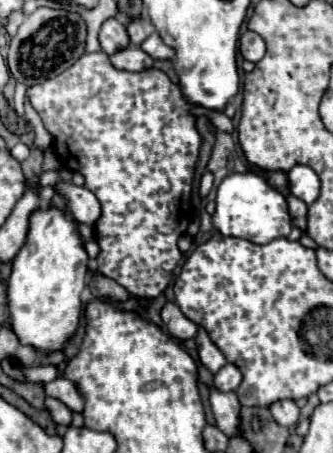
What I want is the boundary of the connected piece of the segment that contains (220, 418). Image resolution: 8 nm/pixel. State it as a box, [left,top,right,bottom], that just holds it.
[209,389,239,435]

